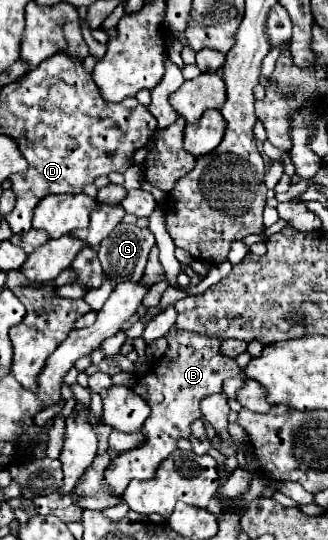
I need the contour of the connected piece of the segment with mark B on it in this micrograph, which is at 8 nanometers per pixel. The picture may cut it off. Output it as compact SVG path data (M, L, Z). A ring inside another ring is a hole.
M174 327L166 333L166 339L170 343L168 351L155 363L157 366L152 367L150 373L140 377L134 385L134 391L144 397L152 409L150 417L142 425L146 441L142 447L118 455L104 471L104 483L108 483L112 495L122 495L132 479L152 479L156 467L176 449L176 441L190 437L192 421L202 417L200 401L206 395L220 393L222 381L238 375L236 361L218 353L222 343L220 339L196 335L192 331L176 331Z

